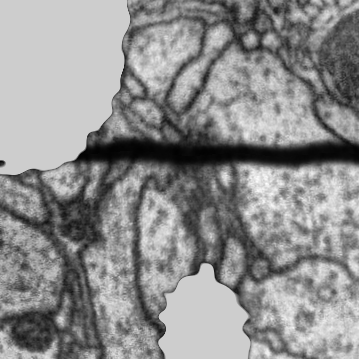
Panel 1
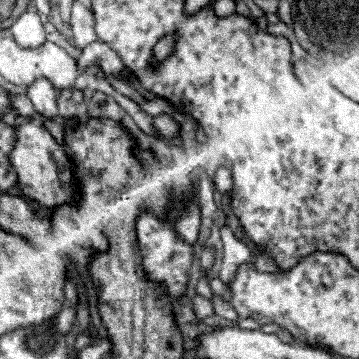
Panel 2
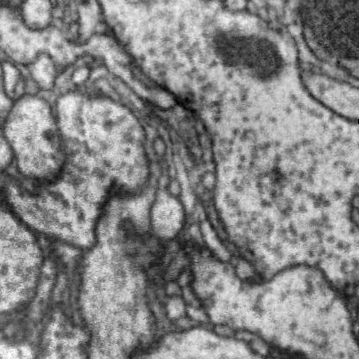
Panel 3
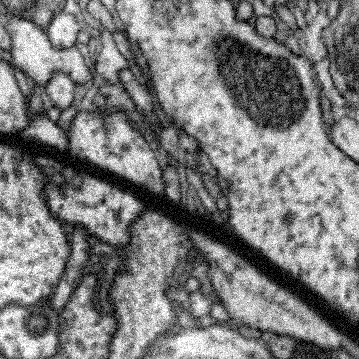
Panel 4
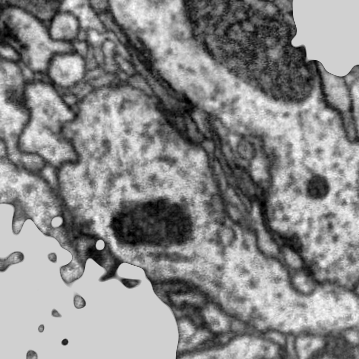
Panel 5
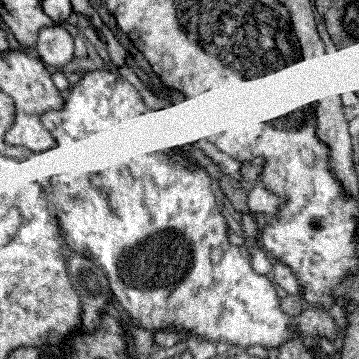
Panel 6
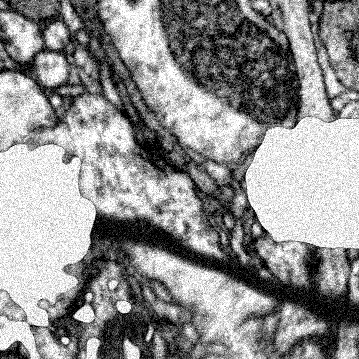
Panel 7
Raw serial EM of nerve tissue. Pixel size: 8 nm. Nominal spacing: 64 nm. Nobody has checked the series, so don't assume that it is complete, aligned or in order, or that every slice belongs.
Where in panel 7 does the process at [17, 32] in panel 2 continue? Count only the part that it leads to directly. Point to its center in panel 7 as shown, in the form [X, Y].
[56, 36]

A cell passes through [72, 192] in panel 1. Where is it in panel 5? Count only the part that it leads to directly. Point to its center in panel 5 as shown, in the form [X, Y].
[43, 135]

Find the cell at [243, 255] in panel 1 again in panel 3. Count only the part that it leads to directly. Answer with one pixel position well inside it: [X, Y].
[212, 244]

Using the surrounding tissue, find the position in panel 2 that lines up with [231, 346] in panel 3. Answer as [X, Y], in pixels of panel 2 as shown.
[261, 341]

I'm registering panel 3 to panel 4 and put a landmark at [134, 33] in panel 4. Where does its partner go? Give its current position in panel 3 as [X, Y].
[107, 11]

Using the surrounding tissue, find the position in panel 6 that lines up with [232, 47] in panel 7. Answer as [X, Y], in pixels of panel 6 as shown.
[235, 16]

